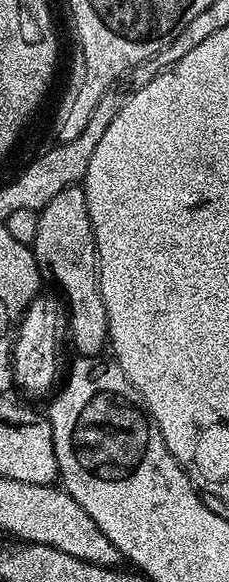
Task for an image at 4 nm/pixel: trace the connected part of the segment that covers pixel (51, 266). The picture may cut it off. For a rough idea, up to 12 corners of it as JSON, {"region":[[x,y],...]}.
{"region":[[82,186],[39,212],[39,274],[63,290],[69,343],[109,343]]}

